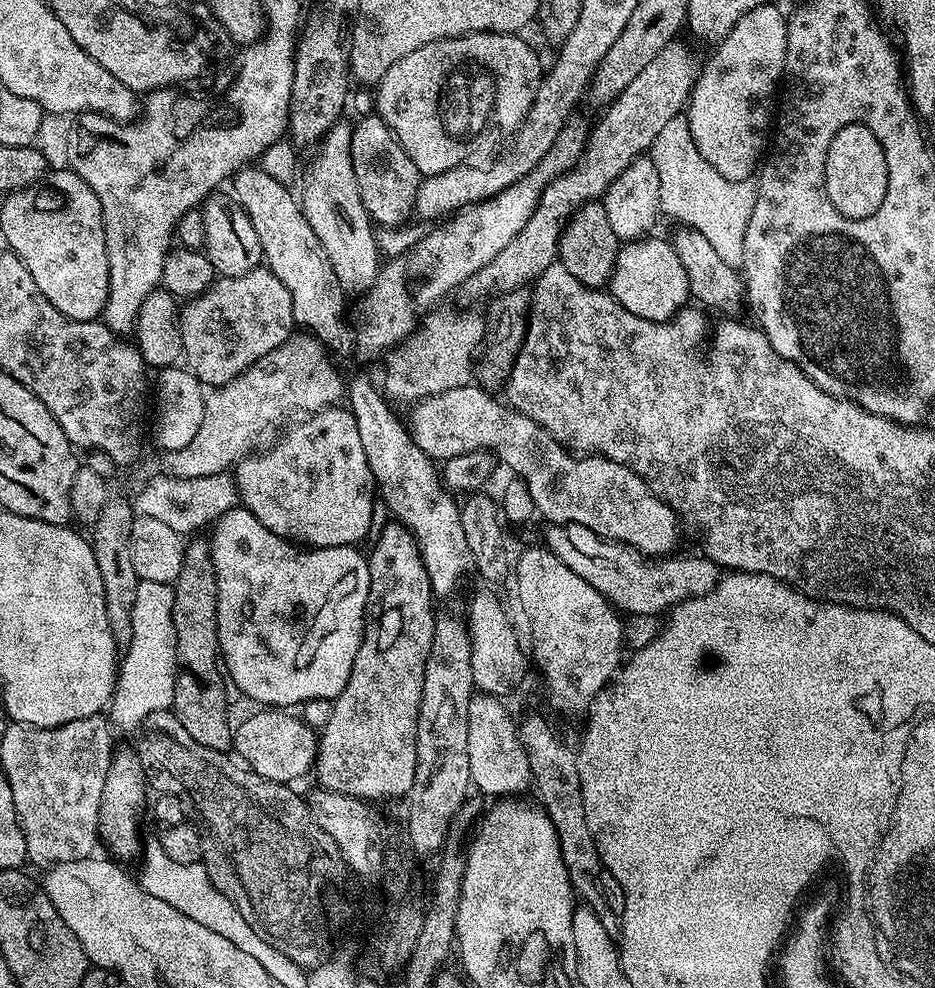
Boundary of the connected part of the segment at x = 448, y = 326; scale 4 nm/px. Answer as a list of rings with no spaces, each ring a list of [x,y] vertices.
[[[432,312],[423,317],[422,323],[407,340],[396,345],[387,353],[388,377],[382,380],[382,388],[389,401],[401,400],[405,406],[417,400],[424,400],[434,394],[442,394],[446,390],[454,390],[458,386],[466,386],[474,380],[474,361],[478,349],[486,339],[486,324],[476,312]]]

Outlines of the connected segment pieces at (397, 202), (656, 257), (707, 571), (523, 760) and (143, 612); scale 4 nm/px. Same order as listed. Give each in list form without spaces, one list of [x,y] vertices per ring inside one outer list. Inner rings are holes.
[[[371,115],[362,117],[350,133],[354,174],[358,178],[358,194],[369,216],[377,225],[385,224],[392,228],[402,223],[408,215],[413,215],[416,191],[422,177],[382,117]]]
[[[654,238],[633,240],[621,247],[612,271],[610,294],[621,306],[630,310],[630,314],[634,314],[638,318],[646,318],[650,322],[662,322],[671,320],[681,308],[689,303],[690,293],[686,270],[682,268],[682,262],[678,262],[678,254],[672,249],[671,243],[667,239],[652,239]]]
[[[549,523],[546,527],[545,547],[624,614],[660,616],[683,600],[706,594],[722,575],[718,565],[703,554],[688,556],[685,560],[680,554],[649,558],[637,548],[602,538],[594,534],[594,530],[586,530],[586,526]]]
[[[485,694],[473,695],[469,706],[469,746],[471,783],[475,791],[492,798],[512,798],[524,794],[533,783],[530,762],[526,750],[519,741],[517,721],[512,721],[505,701],[498,696]]]
[[[139,581],[135,591],[131,629],[130,646],[119,661],[116,687],[110,701],[111,723],[128,733],[139,728],[140,723],[150,714],[167,712],[172,707],[176,677],[172,585]]]

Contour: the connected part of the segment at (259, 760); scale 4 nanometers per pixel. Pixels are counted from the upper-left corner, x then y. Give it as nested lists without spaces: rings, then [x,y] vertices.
[[[271,706],[256,710],[234,728],[234,752],[251,771],[257,772],[262,778],[270,778],[279,784],[296,782],[299,776],[313,771],[318,747],[318,732],[308,724],[307,719],[299,720],[288,710]]]

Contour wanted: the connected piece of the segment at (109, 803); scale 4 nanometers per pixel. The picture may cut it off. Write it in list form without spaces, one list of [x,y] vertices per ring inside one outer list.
[[[128,749],[117,751],[107,768],[105,785],[102,786],[99,802],[99,841],[108,848],[111,857],[122,862],[141,855],[142,839],[140,840],[140,816],[146,810],[148,797],[147,781],[144,779],[144,768],[136,754]]]

